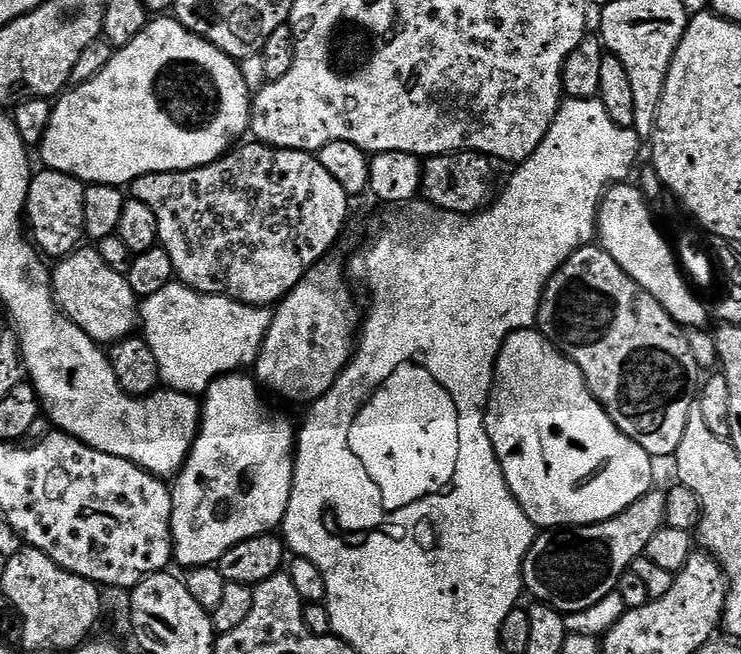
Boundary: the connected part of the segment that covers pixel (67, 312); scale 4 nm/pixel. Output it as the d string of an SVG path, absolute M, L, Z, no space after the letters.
M81 247L72 255L63 257L57 264L60 265L51 269L52 295L56 297L57 308L69 320L74 321L91 340L95 340L101 346L111 346L116 341L125 340L128 336L133 335L138 324L138 298L130 290L127 276L110 270L110 266L106 266L106 262L102 262L100 253L95 247Z

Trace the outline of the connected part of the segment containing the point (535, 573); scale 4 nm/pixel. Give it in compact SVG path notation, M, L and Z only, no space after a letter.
M653 490L638 498L613 520L597 524L573 526L563 530L544 530L524 559L524 586L533 601L549 604L562 613L590 610L594 602L602 602L606 594L617 591L625 572L631 569L638 557L658 530L666 524L667 495Z

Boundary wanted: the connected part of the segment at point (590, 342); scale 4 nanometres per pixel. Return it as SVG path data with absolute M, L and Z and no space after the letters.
M599 246L579 248L552 275L552 280L544 287L544 296L540 299L538 328L563 356L574 361L578 366L578 370L582 370L582 374L588 383L588 389L594 394L596 401L606 410L606 414L610 419L618 426L618 430L622 430L622 434L626 434L634 442L638 442L638 446L642 446L642 450L646 450L648 455L653 458L659 458L659 456L675 457L678 442L682 442L682 434L686 434L686 422L698 400L698 389L702 384L700 364L696 361L696 356L692 353L687 338L684 337L686 335L685 329L672 319L672 315L647 290L642 286L638 286L638 282L634 282L634 278L630 278L626 274L626 270L622 270L622 266L618 266L618 262L614 262L614 258L610 258L610 254L604 248Z

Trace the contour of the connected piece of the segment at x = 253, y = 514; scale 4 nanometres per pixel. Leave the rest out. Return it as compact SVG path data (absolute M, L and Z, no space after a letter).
M229 374L219 376L217 380L211 381L207 392L202 396L202 407L200 410L200 431L196 434L196 441L192 444L192 450L188 453L188 461L184 463L178 475L175 477L172 489L172 542L174 545L174 560L181 564L184 570L194 568L206 568L219 565L222 554L242 542L246 542L255 536L267 536L275 533L284 523L286 506L290 502L290 490L292 489L292 465L294 463L294 453L296 441L298 439L297 429L292 428L292 424L280 412L275 412L272 408L264 405L264 400L260 397L262 388L251 375Z

